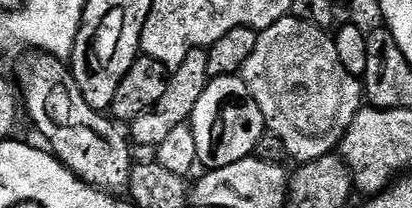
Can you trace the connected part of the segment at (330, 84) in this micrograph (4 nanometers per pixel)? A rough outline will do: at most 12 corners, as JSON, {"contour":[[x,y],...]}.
{"contour":[[287,16],[245,68],[302,160],[335,153],[363,83],[329,29]]}

